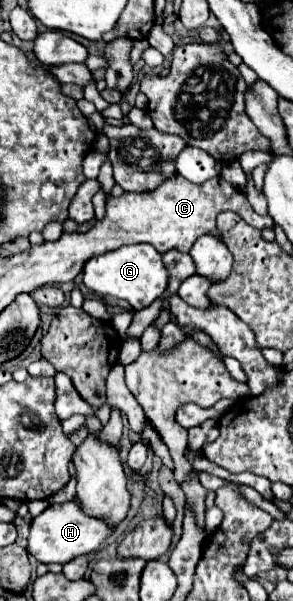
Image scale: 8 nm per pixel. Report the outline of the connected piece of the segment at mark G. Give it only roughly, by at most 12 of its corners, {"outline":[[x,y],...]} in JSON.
{"outline":[[152,244],[90,258],[82,282],[142,310],[164,296],[168,272]]}

